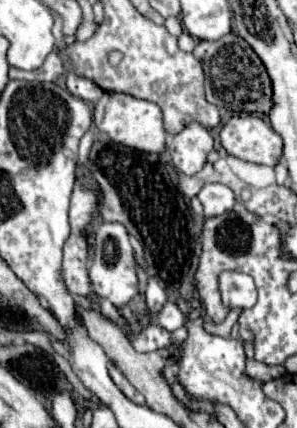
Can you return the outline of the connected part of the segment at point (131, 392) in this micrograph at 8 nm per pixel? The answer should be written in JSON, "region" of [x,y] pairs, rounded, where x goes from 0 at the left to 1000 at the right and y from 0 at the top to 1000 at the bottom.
{"region":[[[367,846],[367,874],[374,874],[380,893],[394,897],[394,907],[401,907],[441,939],[455,939],[455,944],[488,944],[488,930],[428,893],[428,883],[407,874],[407,864],[401,864],[380,846]]]}

